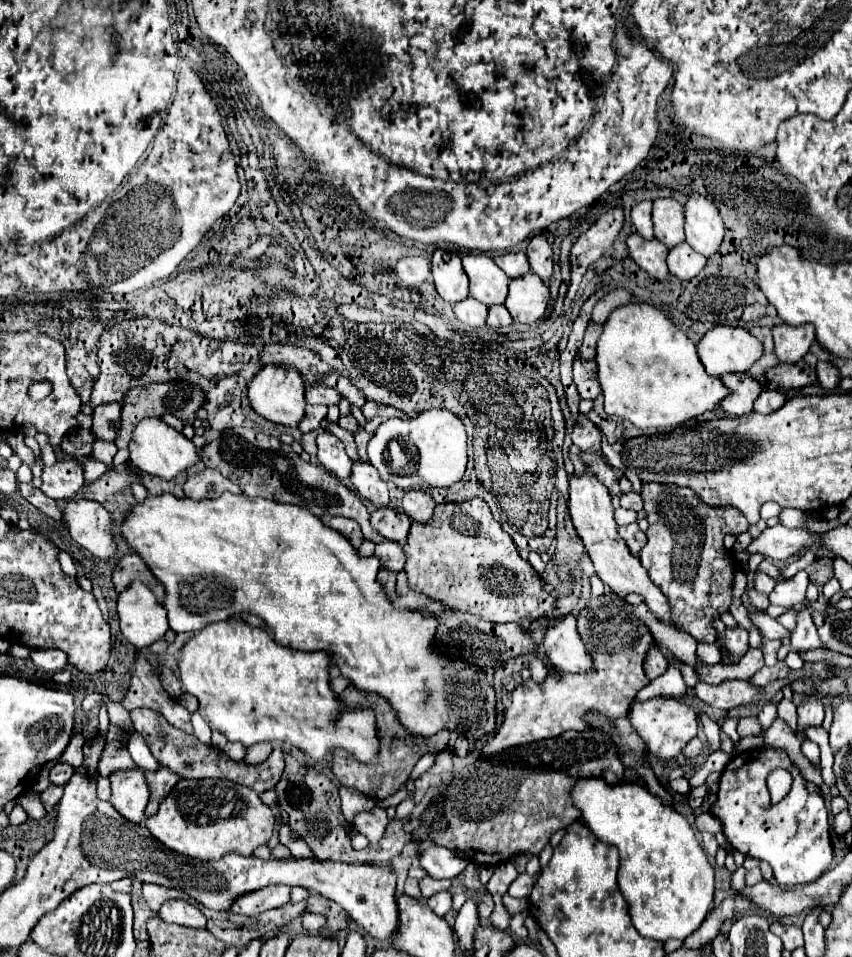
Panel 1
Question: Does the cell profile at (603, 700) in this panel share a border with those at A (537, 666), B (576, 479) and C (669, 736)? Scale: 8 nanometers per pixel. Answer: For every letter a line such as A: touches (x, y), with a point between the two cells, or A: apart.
A: touches (540, 681)
B: touches (616, 593)
C: touches (629, 708)

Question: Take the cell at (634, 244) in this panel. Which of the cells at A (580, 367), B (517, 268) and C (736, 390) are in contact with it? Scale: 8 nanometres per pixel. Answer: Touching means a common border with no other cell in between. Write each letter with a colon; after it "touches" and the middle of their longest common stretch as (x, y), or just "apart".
A: apart
B: apart
C: apart

